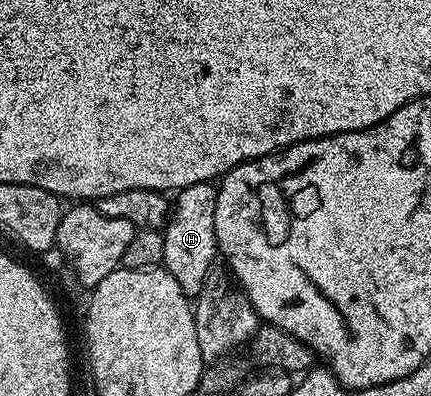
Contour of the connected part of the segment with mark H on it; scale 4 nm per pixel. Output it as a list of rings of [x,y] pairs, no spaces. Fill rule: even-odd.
[[[203,181],[179,190],[174,197],[174,208],[171,210],[168,224],[164,226],[164,264],[170,275],[178,282],[178,287],[189,297],[195,299],[206,283],[206,275],[213,272],[212,260],[217,260],[218,246],[214,231],[214,203],[217,186]]]

